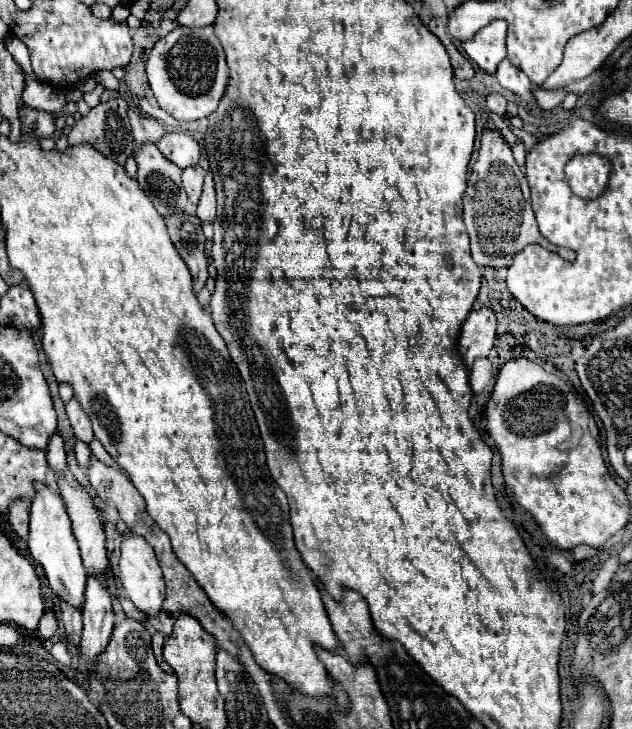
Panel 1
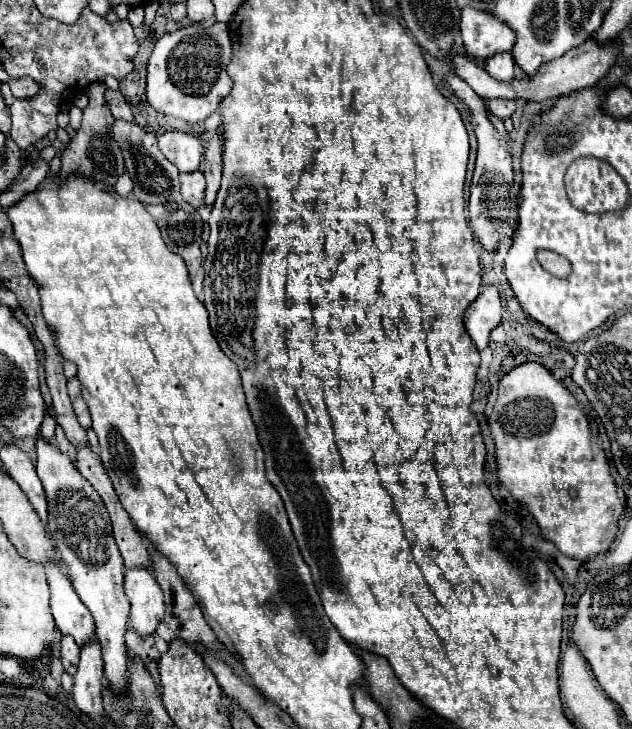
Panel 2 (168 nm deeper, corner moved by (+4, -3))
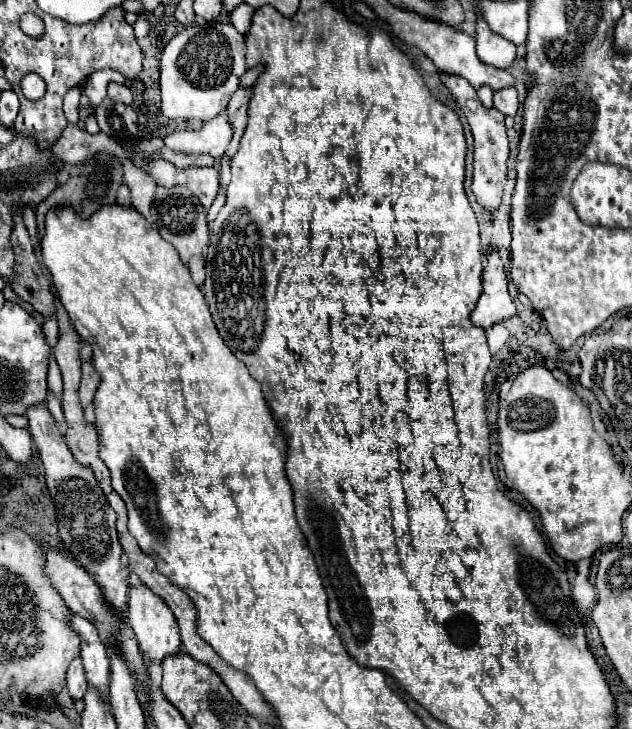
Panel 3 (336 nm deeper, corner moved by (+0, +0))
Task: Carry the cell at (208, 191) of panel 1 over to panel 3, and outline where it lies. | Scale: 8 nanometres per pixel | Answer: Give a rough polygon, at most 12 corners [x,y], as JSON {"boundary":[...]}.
{"boundary":[[239,88],[225,114],[233,124],[227,156],[235,156],[247,126],[251,88]]}

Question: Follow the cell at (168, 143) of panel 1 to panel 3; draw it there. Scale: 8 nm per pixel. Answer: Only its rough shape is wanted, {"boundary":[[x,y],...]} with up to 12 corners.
{"boundary":[[229,118],[163,138],[167,148],[221,158],[231,142]]}

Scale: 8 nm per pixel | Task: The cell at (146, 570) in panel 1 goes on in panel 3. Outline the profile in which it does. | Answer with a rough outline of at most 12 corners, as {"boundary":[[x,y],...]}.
{"boundary":[[147,586],[129,590],[127,620],[151,662],[181,650],[173,612]]}

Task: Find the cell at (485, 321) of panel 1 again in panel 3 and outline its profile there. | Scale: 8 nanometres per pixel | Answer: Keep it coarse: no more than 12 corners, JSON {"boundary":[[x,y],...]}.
{"boundary":[[495,246],[483,260],[483,292],[471,320],[489,328],[515,314]]}

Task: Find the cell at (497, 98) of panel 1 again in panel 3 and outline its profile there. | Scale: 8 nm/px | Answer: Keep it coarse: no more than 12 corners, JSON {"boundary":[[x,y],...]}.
{"boundary":[[515,86],[497,90],[493,106],[505,116],[519,108]]}

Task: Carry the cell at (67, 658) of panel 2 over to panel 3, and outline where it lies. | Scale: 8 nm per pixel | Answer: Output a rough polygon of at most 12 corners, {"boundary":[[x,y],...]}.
{"boundary":[[75,658],[67,672],[71,700],[83,700],[87,680],[81,658]]}

